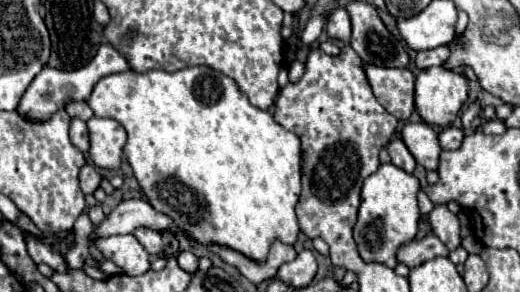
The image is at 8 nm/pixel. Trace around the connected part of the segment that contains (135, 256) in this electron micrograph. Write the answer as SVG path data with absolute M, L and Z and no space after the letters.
M112 235L94 243L104 259L116 263L126 275L144 275L150 269L150 255L134 235Z

